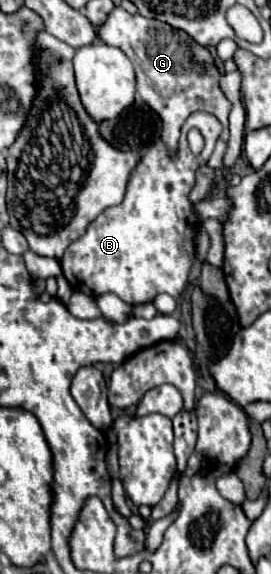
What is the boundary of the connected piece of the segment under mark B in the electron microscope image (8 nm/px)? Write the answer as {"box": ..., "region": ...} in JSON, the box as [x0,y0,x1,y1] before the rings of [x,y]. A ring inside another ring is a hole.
{"box":[60,111,222,305],"region":[[[196,111],[182,125],[182,135],[180,135],[176,153],[170,153],[162,141],[156,141],[154,145],[148,147],[148,151],[140,157],[138,165],[134,167],[134,171],[130,175],[124,201],[120,205],[110,207],[104,213],[100,213],[88,225],[86,233],[82,237],[78,237],[64,251],[64,255],[60,259],[60,267],[62,267],[62,275],[72,285],[72,289],[76,289],[84,295],[90,295],[90,297],[114,293],[128,305],[152,303],[158,293],[168,293],[174,299],[178,299],[182,295],[182,291],[188,283],[188,275],[192,271],[192,263],[196,259],[194,239],[196,239],[198,227],[200,227],[200,219],[194,213],[194,207],[192,207],[192,201],[188,199],[188,195],[190,195],[190,189],[194,187],[196,169],[208,161],[220,133],[222,133],[222,123],[212,113]],[[192,127],[196,127],[206,141],[200,157],[192,155],[188,141],[186,141],[186,135]]]}

